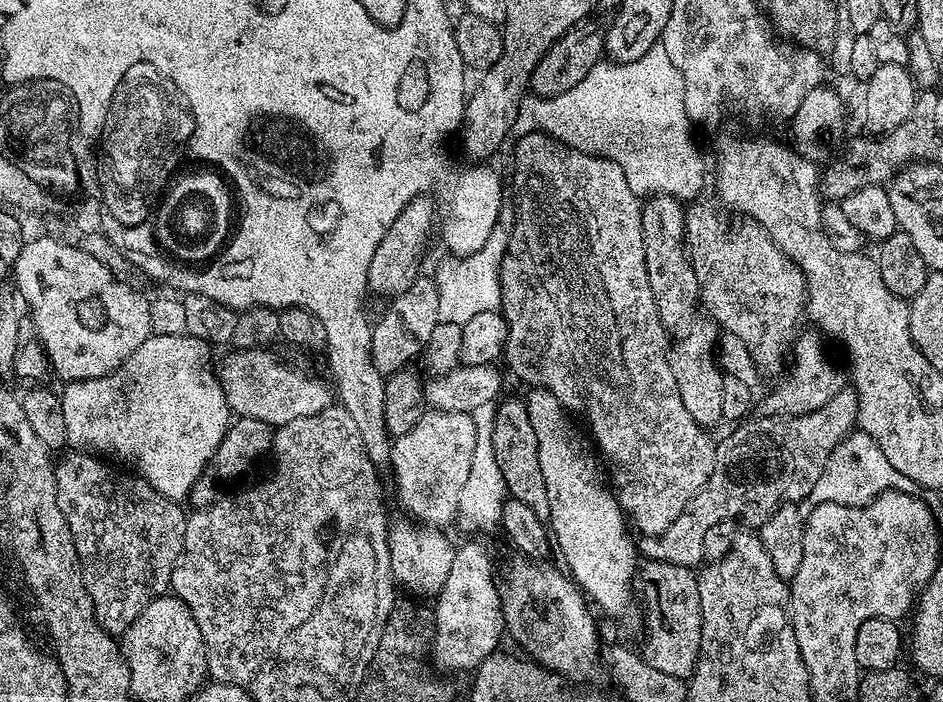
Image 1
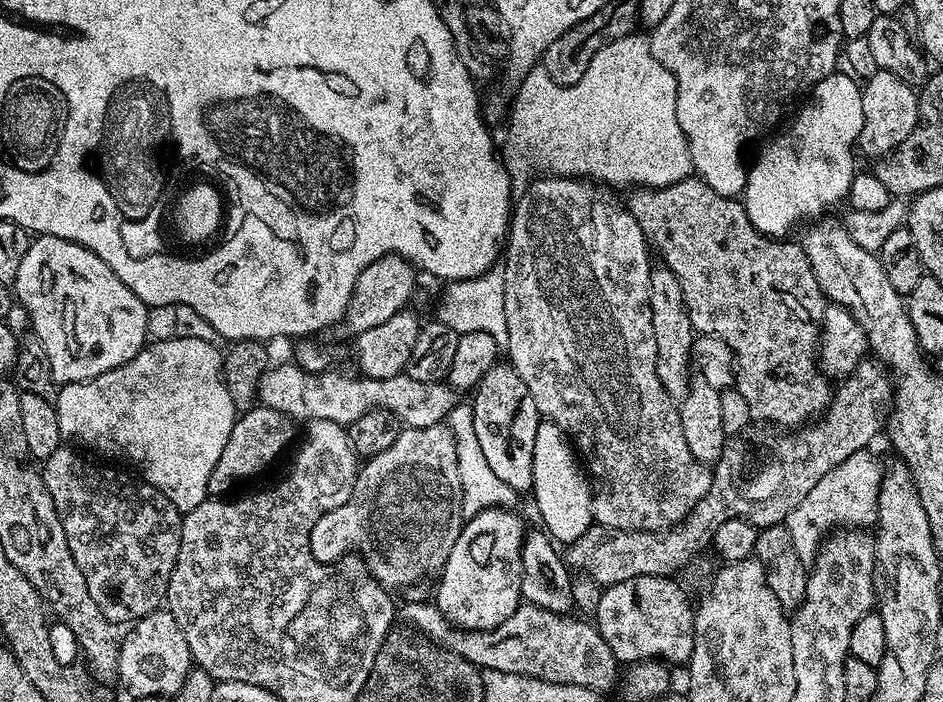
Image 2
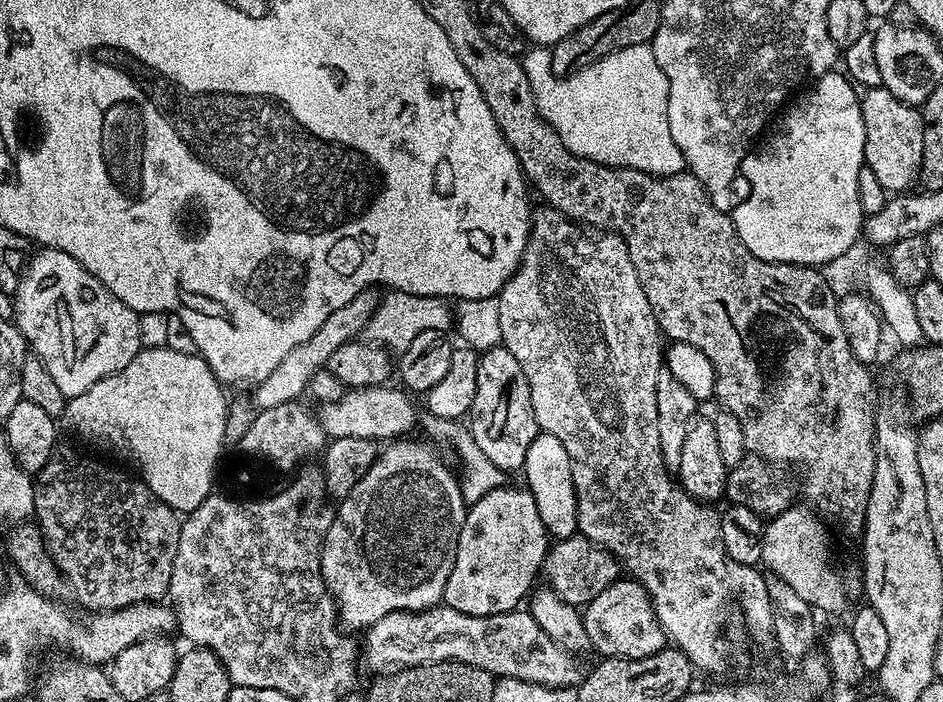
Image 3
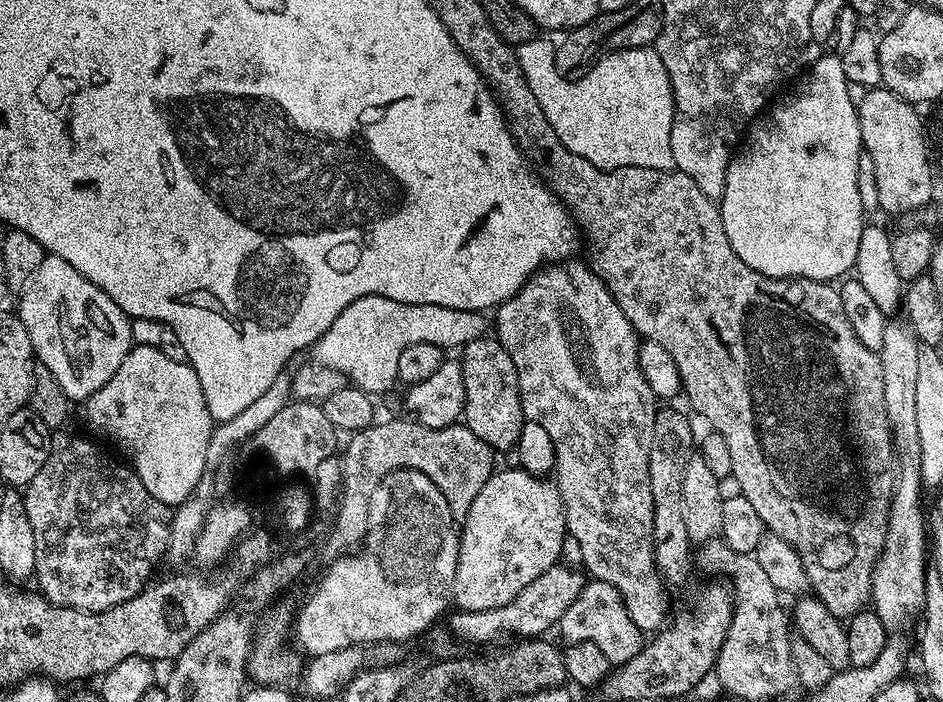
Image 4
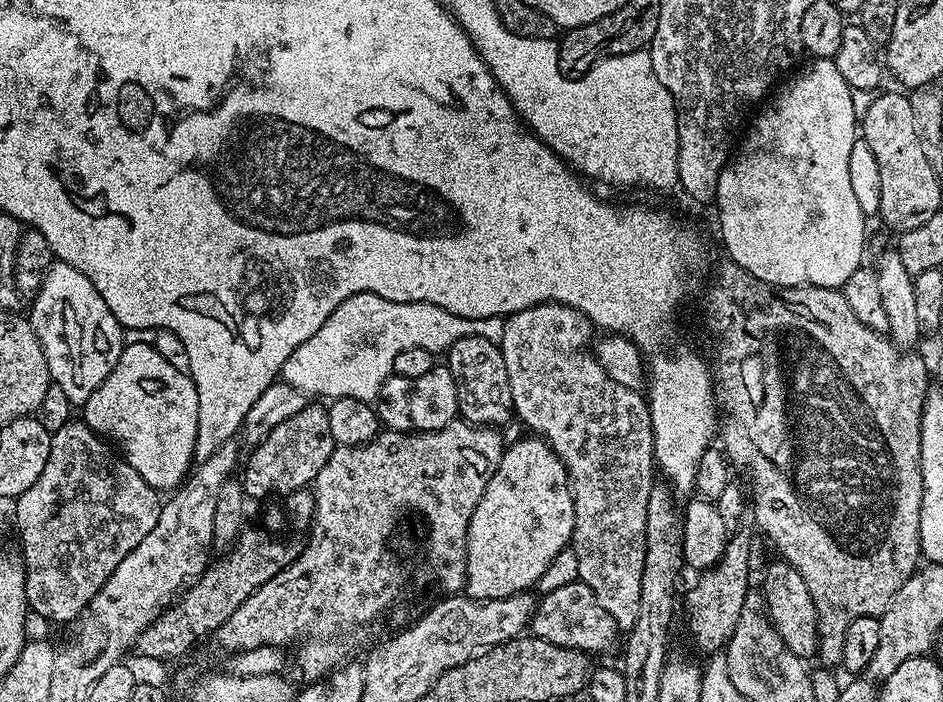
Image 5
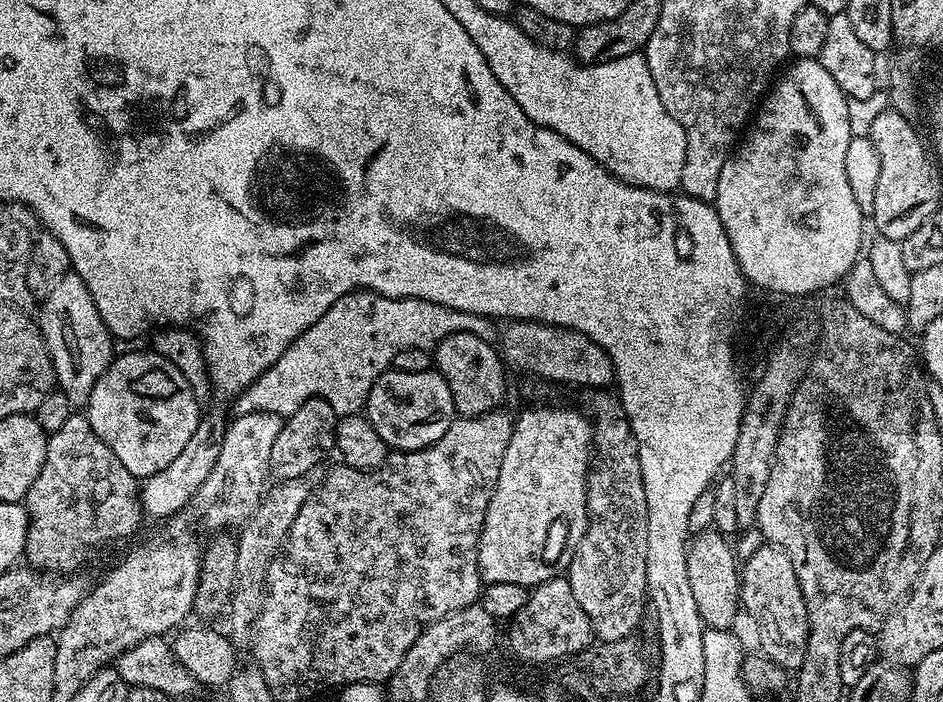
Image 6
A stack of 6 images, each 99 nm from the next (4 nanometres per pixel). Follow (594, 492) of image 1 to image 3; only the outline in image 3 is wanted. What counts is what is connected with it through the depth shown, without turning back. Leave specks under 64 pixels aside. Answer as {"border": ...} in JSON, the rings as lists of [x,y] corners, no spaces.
{"border":[[[540,432],[534,438],[534,442],[530,442],[530,450],[526,450],[522,476],[528,479],[526,491],[532,495],[538,506],[538,514],[549,537],[558,541],[577,535],[576,491],[574,474],[570,470],[570,454],[566,454],[566,446],[562,446],[562,442],[554,438],[554,434]]]}

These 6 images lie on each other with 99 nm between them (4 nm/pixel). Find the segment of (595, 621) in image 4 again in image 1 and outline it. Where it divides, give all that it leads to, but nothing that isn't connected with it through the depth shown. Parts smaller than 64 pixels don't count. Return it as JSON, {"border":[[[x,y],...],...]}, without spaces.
{"border":[[[644,560],[639,565],[634,581],[635,595],[640,595],[640,604],[644,607],[644,648],[642,655],[650,666],[670,674],[674,678],[687,681],[696,668],[702,646],[702,598],[698,594],[700,581],[697,573],[686,566],[661,560]]]}

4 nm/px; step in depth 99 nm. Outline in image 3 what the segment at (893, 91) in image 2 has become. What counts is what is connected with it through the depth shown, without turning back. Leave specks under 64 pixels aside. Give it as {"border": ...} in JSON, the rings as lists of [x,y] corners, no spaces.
{"border":[[[883,86],[867,89],[860,101],[860,109],[862,110],[862,122],[866,126],[865,165],[870,170],[874,170],[874,178],[878,178],[878,183],[884,187],[885,193],[903,194],[909,191],[917,183],[924,157],[924,129],[926,125],[921,109],[894,98],[894,94],[890,94],[890,90],[886,90]]]}

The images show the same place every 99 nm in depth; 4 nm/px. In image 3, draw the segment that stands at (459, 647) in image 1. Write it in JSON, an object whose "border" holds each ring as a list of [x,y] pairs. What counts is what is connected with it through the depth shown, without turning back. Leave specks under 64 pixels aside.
{"border":[[[510,486],[490,490],[464,513],[462,534],[458,538],[458,550],[446,582],[443,603],[471,616],[517,611],[533,591],[549,547],[549,534],[528,491]]]}

